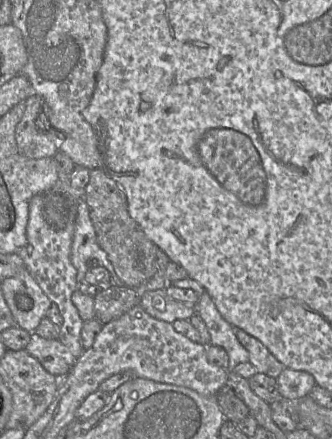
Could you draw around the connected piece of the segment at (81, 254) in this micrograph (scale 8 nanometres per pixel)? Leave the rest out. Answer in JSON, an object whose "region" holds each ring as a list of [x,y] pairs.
{"region":[[[85,199],[79,201],[70,259],[77,270],[78,283],[84,282],[84,276],[90,268],[90,260],[97,260],[97,266],[103,266],[109,271],[113,285],[126,286],[116,274],[106,252],[97,243]]]}

